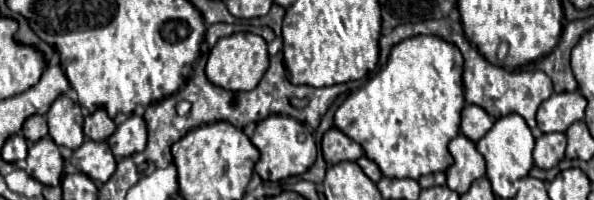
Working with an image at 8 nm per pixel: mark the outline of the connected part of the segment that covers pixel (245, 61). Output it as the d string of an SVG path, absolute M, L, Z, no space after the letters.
M237 32L237 34L231 34L231 36L225 36L221 38L211 54L209 54L209 60L207 60L207 78L215 84L215 86L221 86L225 90L253 90L261 76L265 74L269 66L269 56L267 56L267 42L257 36L257 34L251 34L251 40L243 34L243 32Z

